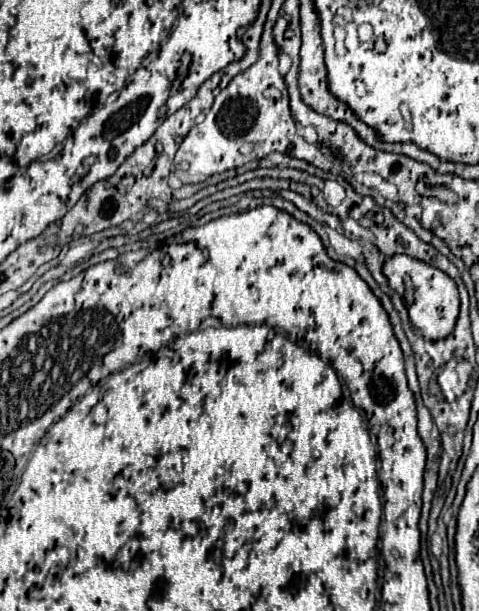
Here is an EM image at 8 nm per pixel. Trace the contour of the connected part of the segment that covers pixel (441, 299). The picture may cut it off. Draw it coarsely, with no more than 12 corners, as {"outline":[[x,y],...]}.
{"outline":[[408,255],[382,271],[410,321],[436,341],[452,333],[460,299],[440,269]]}

